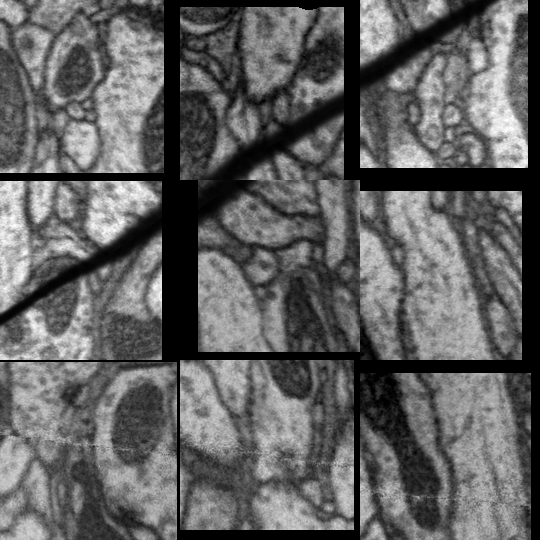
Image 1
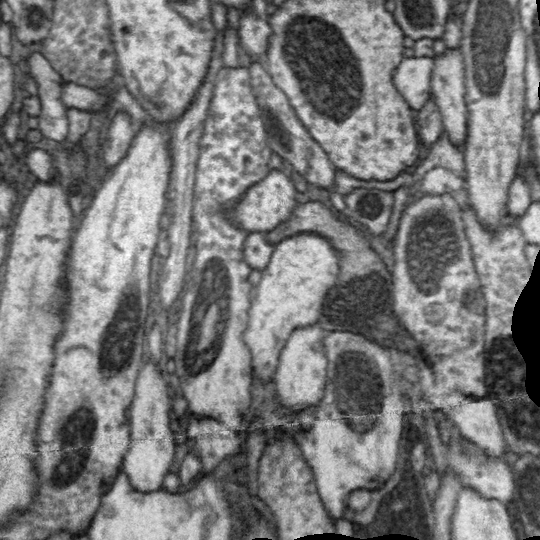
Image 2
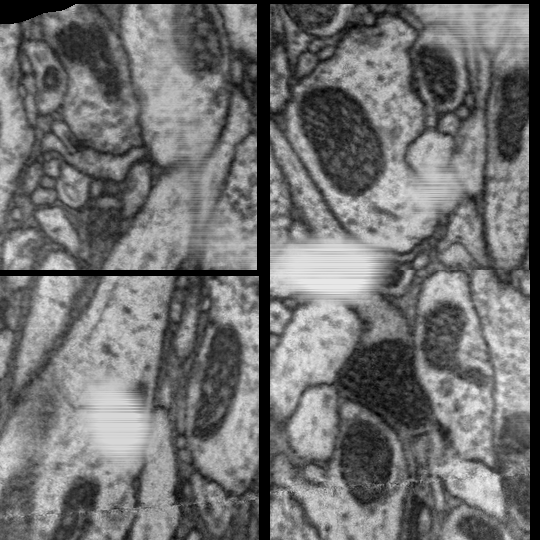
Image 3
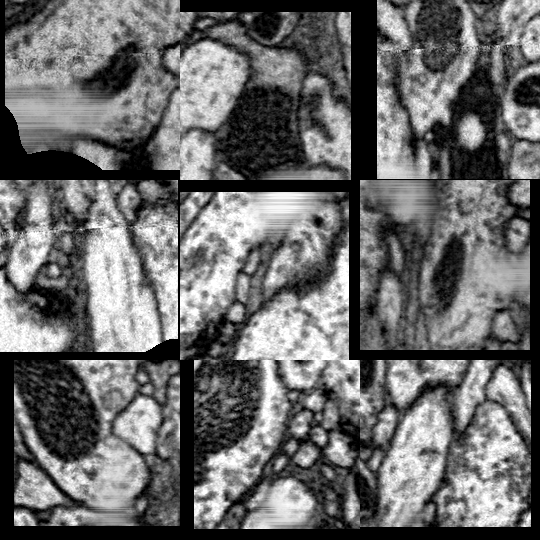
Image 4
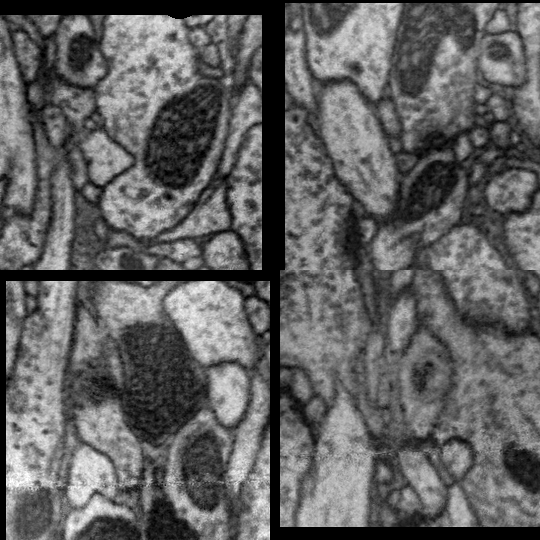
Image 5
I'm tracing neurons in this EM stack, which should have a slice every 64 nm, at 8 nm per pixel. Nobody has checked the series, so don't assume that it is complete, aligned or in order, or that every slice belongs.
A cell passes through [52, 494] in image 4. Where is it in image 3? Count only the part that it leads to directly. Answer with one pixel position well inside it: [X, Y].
[300, 234]

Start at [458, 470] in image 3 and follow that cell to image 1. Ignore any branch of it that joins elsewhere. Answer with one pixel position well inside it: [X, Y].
[3, 475]

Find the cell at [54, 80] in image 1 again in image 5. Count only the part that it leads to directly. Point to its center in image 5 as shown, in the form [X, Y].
[78, 62]

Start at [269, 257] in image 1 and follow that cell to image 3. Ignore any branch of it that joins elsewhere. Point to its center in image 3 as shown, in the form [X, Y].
[277, 316]

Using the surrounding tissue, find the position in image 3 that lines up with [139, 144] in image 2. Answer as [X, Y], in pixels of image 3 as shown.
[154, 209]

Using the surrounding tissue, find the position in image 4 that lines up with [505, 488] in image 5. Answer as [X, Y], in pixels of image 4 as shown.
[132, 93]

